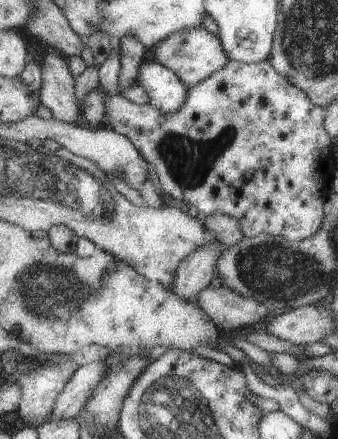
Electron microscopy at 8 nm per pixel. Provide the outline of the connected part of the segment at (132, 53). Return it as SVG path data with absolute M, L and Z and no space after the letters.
M124 36L117 41L119 46L120 68L118 71L118 86L113 92L121 93L127 86L134 85L134 77L141 63L145 48L135 40L135 36Z

